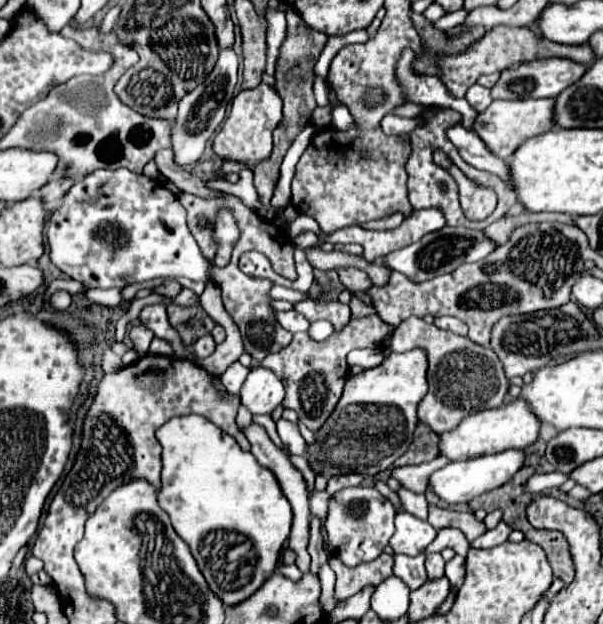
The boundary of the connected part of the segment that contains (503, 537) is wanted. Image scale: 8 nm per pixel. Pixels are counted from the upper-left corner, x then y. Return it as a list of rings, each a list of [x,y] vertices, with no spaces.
[[[501,521],[495,529],[489,529],[487,533],[483,533],[481,537],[477,537],[475,541],[471,541],[471,547],[481,547],[481,549],[489,549],[489,547],[495,547],[495,545],[501,545],[503,541],[507,541],[509,539],[509,535],[511,535],[511,527],[505,523],[505,521]]]

